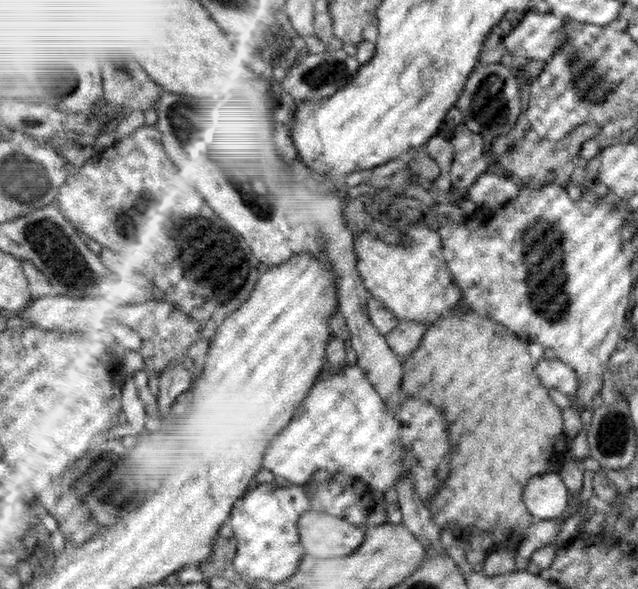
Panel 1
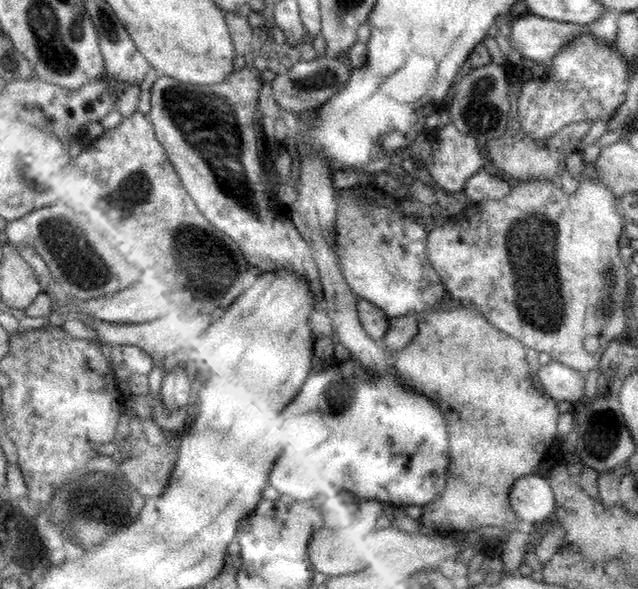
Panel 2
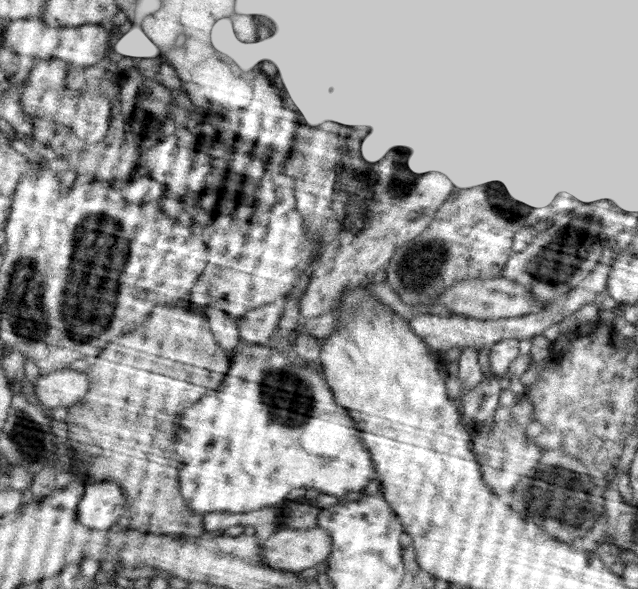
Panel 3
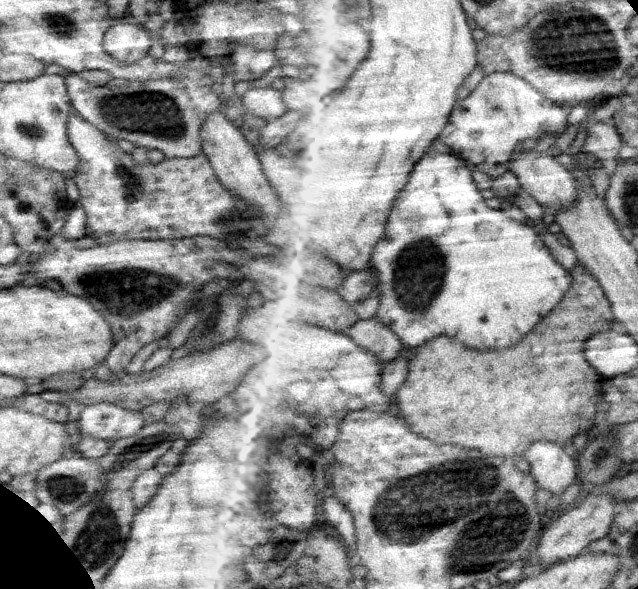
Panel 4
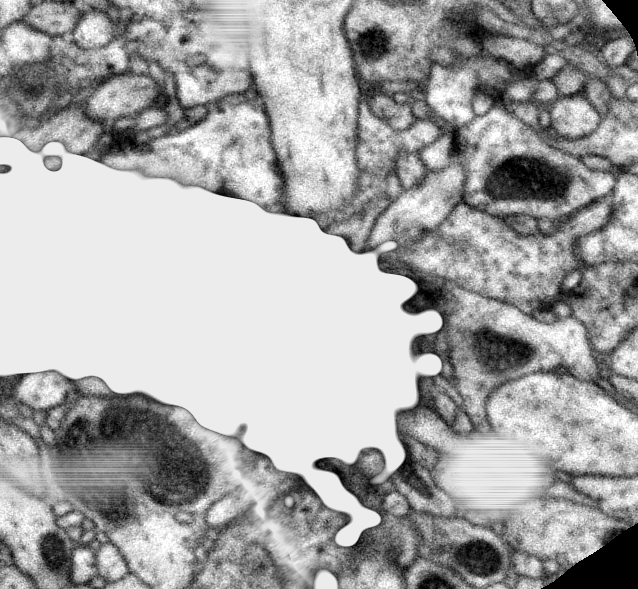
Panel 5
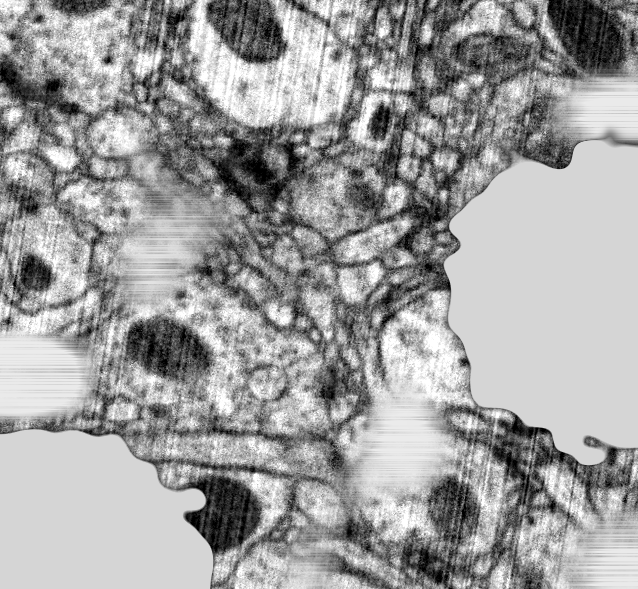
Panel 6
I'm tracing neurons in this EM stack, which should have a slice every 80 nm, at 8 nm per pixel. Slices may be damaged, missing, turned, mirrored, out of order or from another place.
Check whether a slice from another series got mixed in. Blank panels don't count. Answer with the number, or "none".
6

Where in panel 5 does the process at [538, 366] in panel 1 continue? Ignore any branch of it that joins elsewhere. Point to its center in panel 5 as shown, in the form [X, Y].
[45, 386]

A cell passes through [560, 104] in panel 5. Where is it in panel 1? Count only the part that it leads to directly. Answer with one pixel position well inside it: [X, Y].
[5, 286]

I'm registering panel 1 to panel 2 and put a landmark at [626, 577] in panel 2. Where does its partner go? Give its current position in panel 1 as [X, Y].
[636, 575]

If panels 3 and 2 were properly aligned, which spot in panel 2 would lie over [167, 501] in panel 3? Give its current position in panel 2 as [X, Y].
[464, 494]

